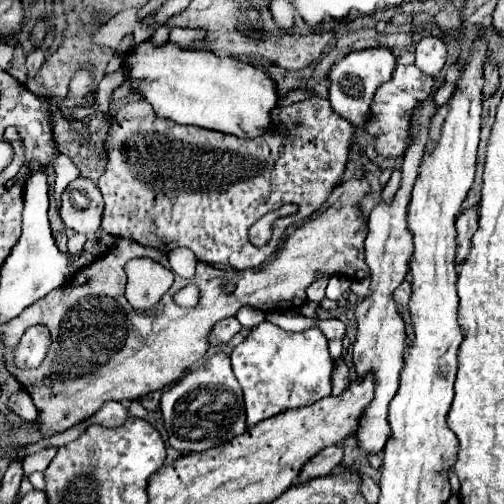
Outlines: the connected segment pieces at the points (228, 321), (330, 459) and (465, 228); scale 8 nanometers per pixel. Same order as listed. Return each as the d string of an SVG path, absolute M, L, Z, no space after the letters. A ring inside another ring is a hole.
M223 318L223 320L219 320L219 322L215 324L215 328L211 330L211 336L209 336L211 346L219 346L219 344L229 342L241 328L243 328L243 326L239 324L237 318Z
M329 446L323 448L319 454L315 454L307 464L309 464L309 472L301 470L299 482L307 482L311 478L319 478L319 476L327 476L331 474L343 460L343 446Z
M469 208L467 212L459 214L457 216L457 222L455 222L455 228L457 228L457 264L463 264L469 256L469 248L471 248L471 236L475 234L475 228L477 228L477 208Z

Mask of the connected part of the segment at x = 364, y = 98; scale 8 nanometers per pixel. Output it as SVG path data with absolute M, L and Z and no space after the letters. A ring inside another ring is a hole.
M377 46L377 48L365 48L357 52L349 52L345 58L335 62L327 74L329 80L329 102L331 108L345 120L349 120L353 126L363 126L369 116L369 104L375 94L375 90L391 80L395 70L395 56L389 48Z

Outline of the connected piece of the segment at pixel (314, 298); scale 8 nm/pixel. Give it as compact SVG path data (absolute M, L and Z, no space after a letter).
M319 274L319 276L311 282L311 288L307 288L307 300L319 304L319 302L325 298L325 286L327 286L327 280L329 280L329 276Z

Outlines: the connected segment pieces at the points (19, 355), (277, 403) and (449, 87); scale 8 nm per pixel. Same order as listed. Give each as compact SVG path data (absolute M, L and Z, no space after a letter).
M41 324L33 326L33 330L27 330L19 342L19 346L13 350L13 364L17 368L37 368L43 362L43 356L49 350L49 330Z
M261 322L239 346L235 346L231 362L245 394L249 426L277 416L283 410L309 406L331 394L333 358L327 350L327 338L319 328L285 332L271 322Z
M448 83L448 84L441 84L435 93L433 94L433 98L435 98L435 104L437 106L442 106L453 96L453 92L455 92L456 83Z

